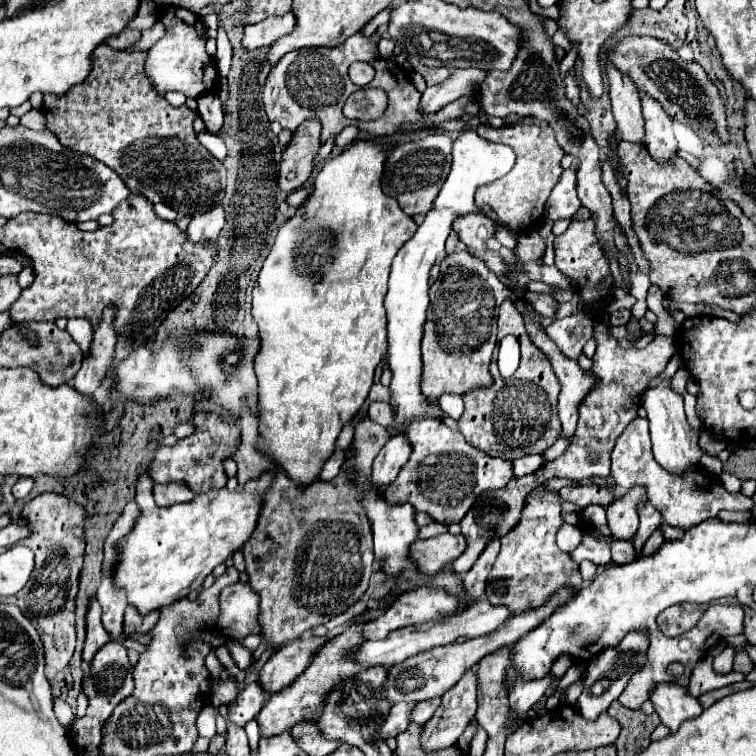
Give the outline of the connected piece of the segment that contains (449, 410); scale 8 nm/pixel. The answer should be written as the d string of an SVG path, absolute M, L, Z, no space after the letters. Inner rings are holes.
M445 393L440 397L438 403L444 413L454 420L458 420L464 412L464 403L459 395Z

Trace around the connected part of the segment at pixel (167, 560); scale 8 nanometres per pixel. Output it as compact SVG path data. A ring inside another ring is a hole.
M268 470L246 482L244 488L230 492L228 488L210 490L200 494L194 502L172 504L168 508L156 506L148 482L152 478L144 474L136 486L136 502L142 510L128 538L120 542L120 558L114 574L114 582L128 592L128 604L132 604L142 616L168 606L190 592L200 588L202 580L222 562L226 562L256 530L260 518L260 506L264 504L264 490L274 480L274 472Z

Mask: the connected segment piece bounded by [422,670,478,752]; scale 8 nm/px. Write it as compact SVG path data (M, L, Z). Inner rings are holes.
M466 670L464 676L452 686L452 690L448 690L442 696L440 708L424 724L422 732L424 750L428 752L442 750L458 742L460 734L476 718L476 708L478 708L476 686L478 686L476 672Z

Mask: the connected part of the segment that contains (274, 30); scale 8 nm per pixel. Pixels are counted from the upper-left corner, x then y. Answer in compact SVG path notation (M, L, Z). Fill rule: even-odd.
M286 12L284 16L270 16L258 24L246 26L244 30L244 48L252 50L252 48L260 48L260 46L270 46L272 42L276 42L276 38L282 38L284 34L290 34L296 26L296 16L290 12Z

